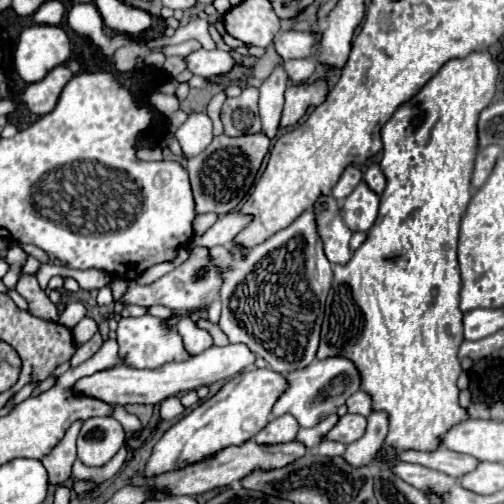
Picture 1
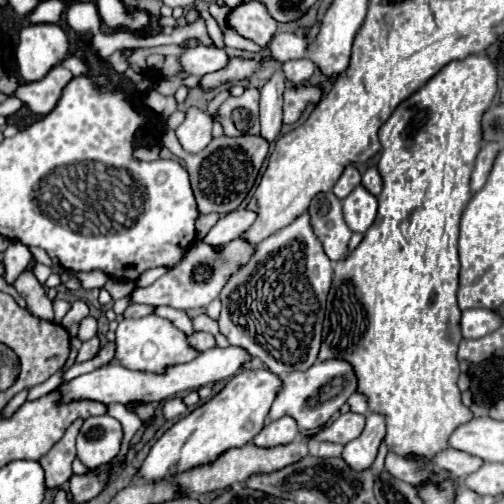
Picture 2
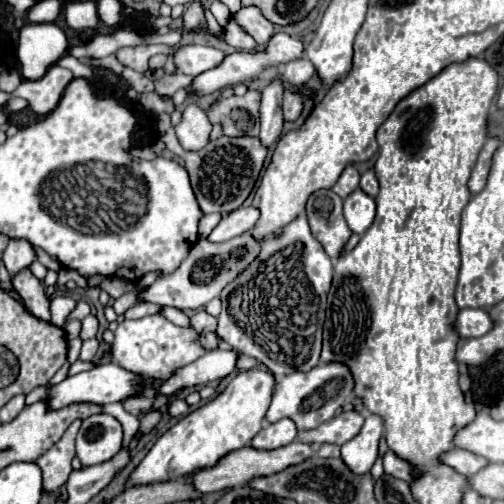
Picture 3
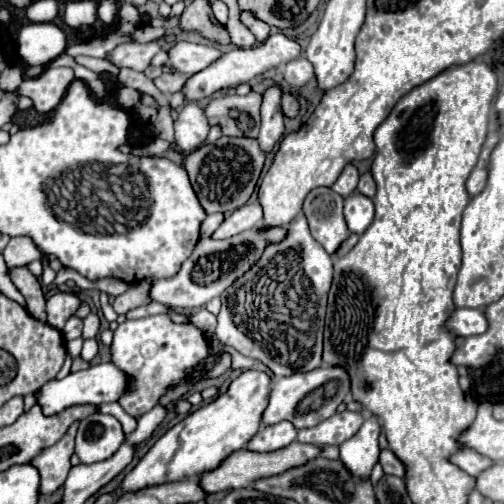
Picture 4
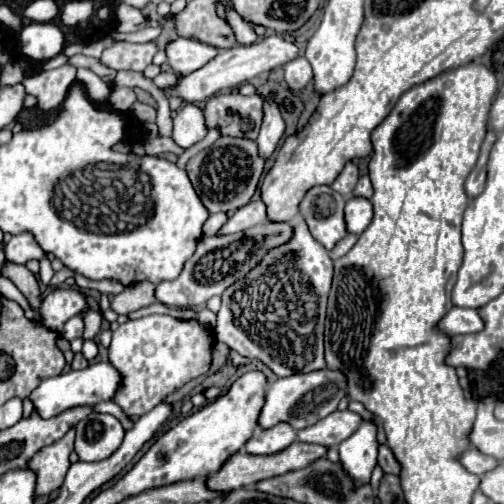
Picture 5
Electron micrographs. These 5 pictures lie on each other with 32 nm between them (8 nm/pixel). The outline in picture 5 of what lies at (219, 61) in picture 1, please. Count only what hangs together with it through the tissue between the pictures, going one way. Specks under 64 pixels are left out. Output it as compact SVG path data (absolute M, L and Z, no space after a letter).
M176 38L166 44L166 62L176 74L190 74L218 54L216 48L190 38Z

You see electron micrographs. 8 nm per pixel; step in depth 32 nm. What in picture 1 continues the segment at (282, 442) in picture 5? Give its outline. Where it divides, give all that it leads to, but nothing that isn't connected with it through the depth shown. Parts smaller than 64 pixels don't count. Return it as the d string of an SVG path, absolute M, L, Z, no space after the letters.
M280 416L270 420L264 430L254 438L258 444L282 444L282 442L292 442L296 440L296 432L298 432L298 422L294 416Z

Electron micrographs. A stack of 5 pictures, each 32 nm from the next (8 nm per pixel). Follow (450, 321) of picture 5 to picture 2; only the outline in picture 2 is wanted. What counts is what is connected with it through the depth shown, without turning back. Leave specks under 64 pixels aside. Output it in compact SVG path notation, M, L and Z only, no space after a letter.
M472 308L472 310L464 310L460 316L460 330L464 338L482 338L494 332L500 324L502 324L502 318L492 310Z

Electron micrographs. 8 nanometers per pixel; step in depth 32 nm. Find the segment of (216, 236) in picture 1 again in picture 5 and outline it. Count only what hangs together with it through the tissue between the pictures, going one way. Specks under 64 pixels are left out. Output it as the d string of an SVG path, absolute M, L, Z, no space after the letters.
M260 198L248 202L246 206L242 206L240 210L236 210L234 216L230 216L230 220L226 222L226 226L222 226L222 230L218 234L234 234L234 232L242 232L248 230L260 222L266 220L266 208L264 202Z

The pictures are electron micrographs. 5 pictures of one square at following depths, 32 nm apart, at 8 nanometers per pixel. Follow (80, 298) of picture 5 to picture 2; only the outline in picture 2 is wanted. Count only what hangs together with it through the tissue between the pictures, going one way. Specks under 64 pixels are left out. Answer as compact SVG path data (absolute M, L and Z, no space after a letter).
M56 298L54 302L52 302L52 306L54 306L54 324L60 324L62 322L62 318L66 316L66 312L70 310L70 306L72 306L72 302L68 302L68 300L60 300L60 298Z

